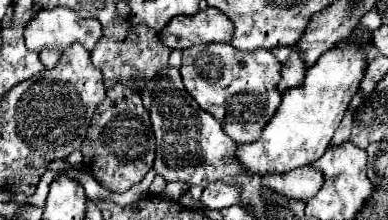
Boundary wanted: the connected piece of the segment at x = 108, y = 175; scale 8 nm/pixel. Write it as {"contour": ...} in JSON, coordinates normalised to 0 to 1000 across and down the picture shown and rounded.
{"contour":[[[291,391],[271,409],[271,455],[245,491],[209,691],[214,745],[235,764],[255,836],[286,873],[327,873],[343,836],[374,809],[374,791],[394,764],[399,627],[358,418],[327,409],[327,391]]]}

